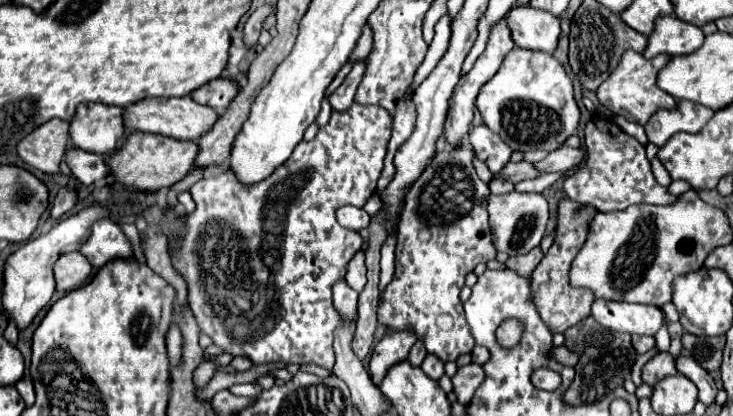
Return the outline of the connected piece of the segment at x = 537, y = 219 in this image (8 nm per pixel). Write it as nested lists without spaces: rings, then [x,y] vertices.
[[[506,193],[488,197],[488,221],[492,229],[492,243],[496,251],[508,255],[522,255],[540,245],[548,221],[548,203],[540,193]]]

